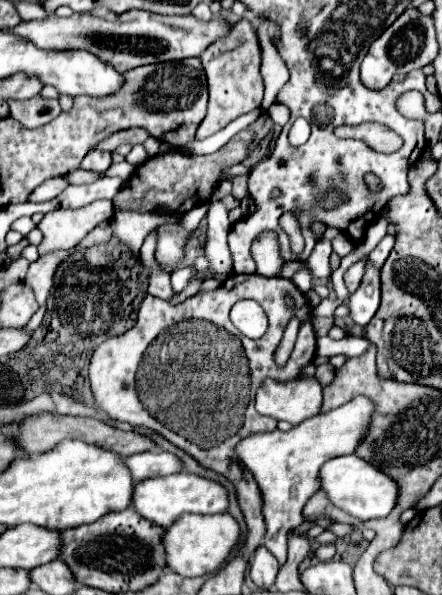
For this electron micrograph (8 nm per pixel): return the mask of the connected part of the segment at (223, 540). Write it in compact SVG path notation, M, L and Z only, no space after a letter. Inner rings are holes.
M216 514L216 516L182 516L172 524L172 528L166 528L164 532L164 546L168 552L168 566L182 574L182 576L208 576L216 574L224 562L228 562L230 554L236 550L240 542L240 526L238 522L228 514Z

